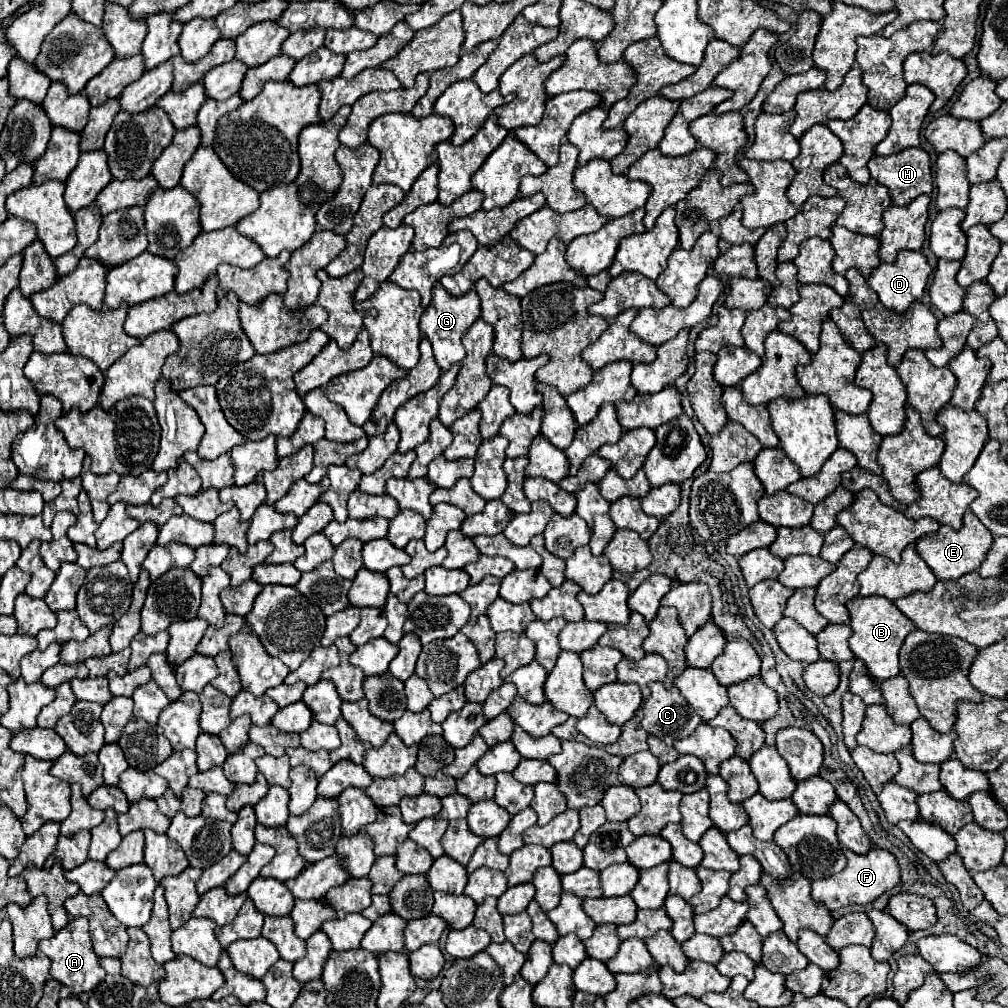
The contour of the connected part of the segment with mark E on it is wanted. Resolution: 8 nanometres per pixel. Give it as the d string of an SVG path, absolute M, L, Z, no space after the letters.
M967 511L963 517L961 531L955 531L949 525L941 525L941 529L935 535L921 537L921 541L917 541L917 545L915 545L915 549L921 555L921 559L931 567L935 577L939 581L947 581L947 579L957 579L969 571L979 569L979 565L985 559L991 545L993 545L991 531L971 511Z

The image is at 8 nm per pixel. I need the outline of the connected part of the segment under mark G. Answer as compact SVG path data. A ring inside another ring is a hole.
M439 283L433 289L433 301L431 305L423 311L421 315L421 331L429 337L433 351L435 351L435 361L437 365L447 371L451 365L459 363L465 357L465 349L461 345L461 337L467 333L467 329L479 319L481 315L481 301L477 297L477 293L471 289L465 295L453 297L451 293L447 293Z

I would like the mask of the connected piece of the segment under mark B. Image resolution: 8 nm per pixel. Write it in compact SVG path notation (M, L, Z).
M873 595L873 597L855 597L847 603L849 615L851 615L851 627L853 627L853 635L849 637L849 647L855 653L855 657L863 659L869 673L877 679L877 681L885 681L891 679L895 675L899 675L899 647L903 643L903 639L915 631L913 621L907 619L905 615L901 615L901 611L893 605L893 601L881 597L881 595Z

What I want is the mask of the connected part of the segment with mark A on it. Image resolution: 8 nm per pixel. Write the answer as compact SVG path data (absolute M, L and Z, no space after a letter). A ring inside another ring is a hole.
M85 917L71 919L51 939L41 939L39 951L51 959L51 969L49 969L51 977L61 981L65 987L69 987L73 991L73 995L79 995L83 991L91 991L105 977L105 969L101 969L99 957L95 955L95 951L91 947L89 921L85 921Z

